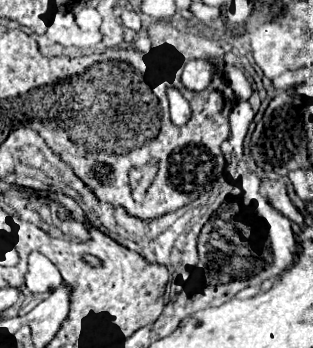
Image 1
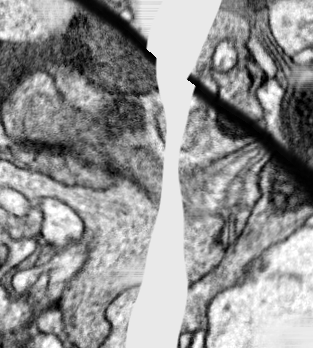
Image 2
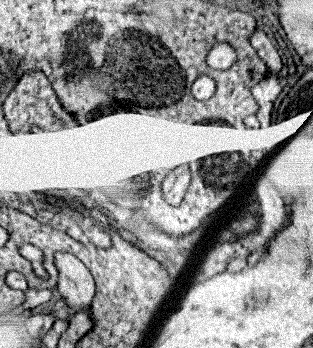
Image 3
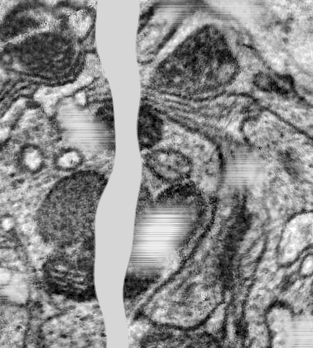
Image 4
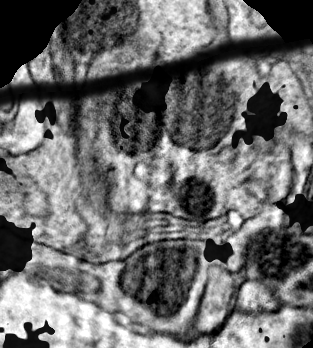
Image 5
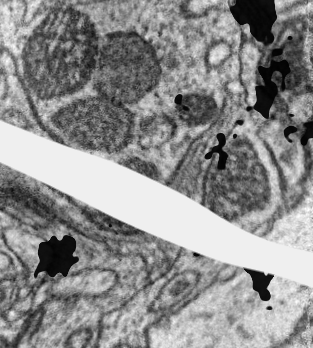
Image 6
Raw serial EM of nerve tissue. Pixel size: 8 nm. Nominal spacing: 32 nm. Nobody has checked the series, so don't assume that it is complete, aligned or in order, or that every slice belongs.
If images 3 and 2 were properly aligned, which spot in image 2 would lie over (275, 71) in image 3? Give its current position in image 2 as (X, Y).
(273, 74)

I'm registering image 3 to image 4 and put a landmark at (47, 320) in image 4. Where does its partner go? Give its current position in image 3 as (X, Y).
(50, 0)

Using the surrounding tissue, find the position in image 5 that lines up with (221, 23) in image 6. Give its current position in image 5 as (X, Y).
(282, 171)

